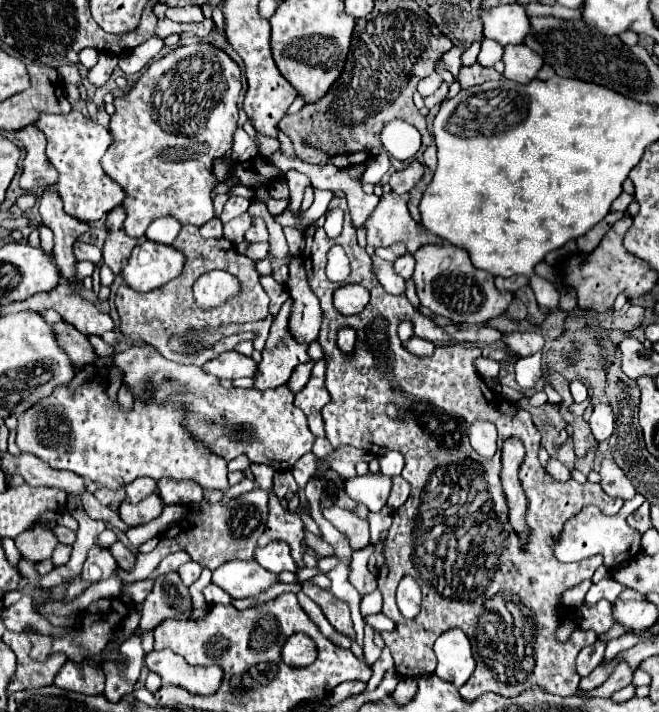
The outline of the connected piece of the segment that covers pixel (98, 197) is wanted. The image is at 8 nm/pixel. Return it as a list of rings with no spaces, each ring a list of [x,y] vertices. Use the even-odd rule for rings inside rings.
[[[75,108],[69,114],[41,114],[35,124],[47,136],[49,162],[59,170],[59,182],[47,186],[47,190],[59,190],[67,214],[83,222],[97,222],[107,212],[123,204],[127,194],[113,178],[105,174],[99,164],[105,148],[111,144],[111,134],[107,128],[91,122]]]

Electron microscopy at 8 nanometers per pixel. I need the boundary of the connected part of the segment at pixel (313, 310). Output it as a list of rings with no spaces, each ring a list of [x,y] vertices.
[[[289,266],[291,274],[289,276],[289,294],[293,298],[293,308],[291,308],[291,334],[299,338],[301,342],[311,344],[317,340],[319,330],[321,330],[321,320],[323,312],[319,306],[319,298],[311,292],[307,280],[305,280],[305,270],[303,266]]]

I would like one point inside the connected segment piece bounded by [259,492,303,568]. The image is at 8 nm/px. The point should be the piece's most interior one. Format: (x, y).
(282, 525)

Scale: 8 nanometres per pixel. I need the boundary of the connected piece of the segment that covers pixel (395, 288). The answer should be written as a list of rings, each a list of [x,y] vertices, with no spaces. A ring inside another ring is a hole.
[[[373,256],[373,266],[377,268],[377,280],[379,284],[389,292],[397,296],[405,296],[405,280],[399,278],[399,274],[393,272],[393,264],[385,262],[377,256]]]

